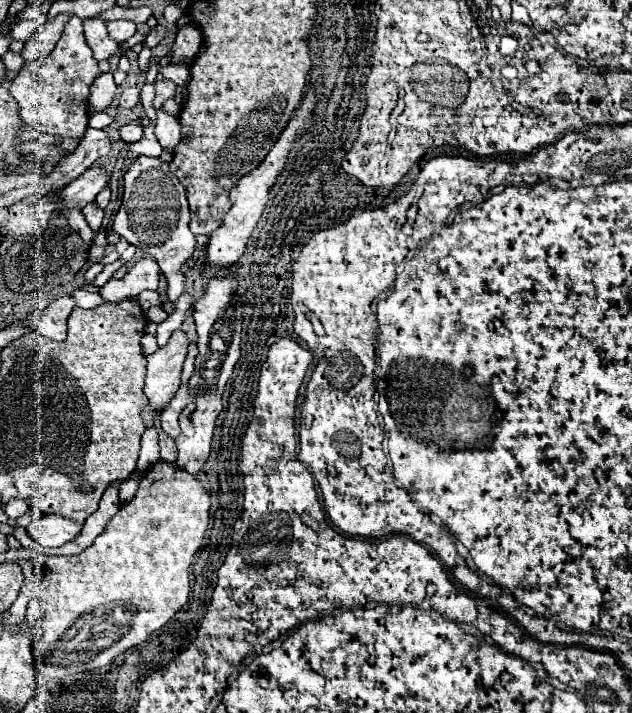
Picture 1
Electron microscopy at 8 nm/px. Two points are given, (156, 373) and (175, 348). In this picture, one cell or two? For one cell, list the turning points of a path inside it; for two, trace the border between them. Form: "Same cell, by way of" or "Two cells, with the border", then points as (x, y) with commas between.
Same cell, by way of (164, 360)

